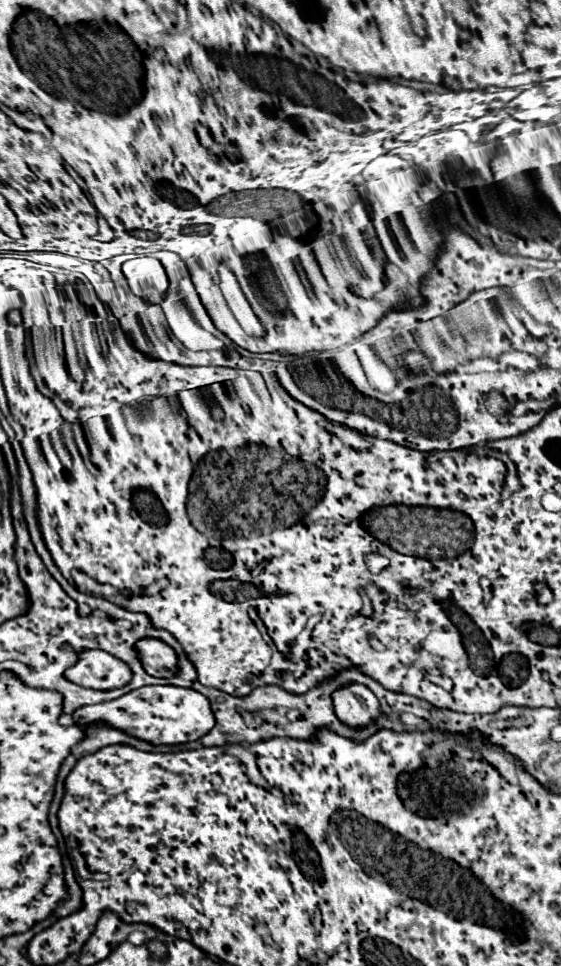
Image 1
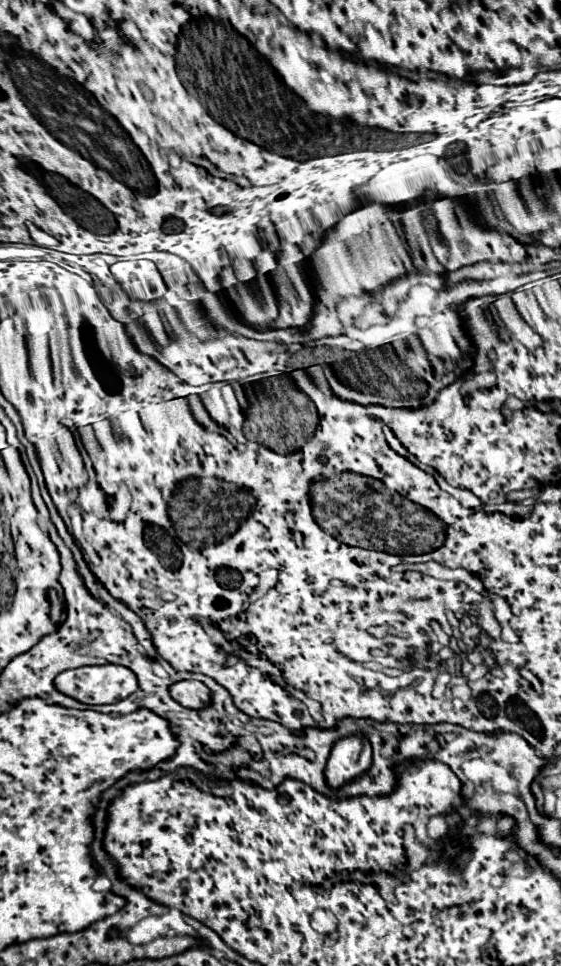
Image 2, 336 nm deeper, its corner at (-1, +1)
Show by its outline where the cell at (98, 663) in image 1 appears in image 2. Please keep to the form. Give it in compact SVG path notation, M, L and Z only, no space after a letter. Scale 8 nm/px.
M81 666L61 672L55 688L85 704L115 704L137 690L137 676L125 666Z

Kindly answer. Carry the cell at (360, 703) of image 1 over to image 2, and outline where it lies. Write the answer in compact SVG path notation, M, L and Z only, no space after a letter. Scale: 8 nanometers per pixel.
M361 736L341 738L327 760L325 766L325 782L331 788L341 788L343 784L363 776L371 766L371 746Z

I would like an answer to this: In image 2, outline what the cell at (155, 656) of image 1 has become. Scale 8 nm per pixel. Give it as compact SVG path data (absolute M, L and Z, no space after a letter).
M183 680L171 686L171 698L191 710L201 710L211 704L211 692L203 682Z

